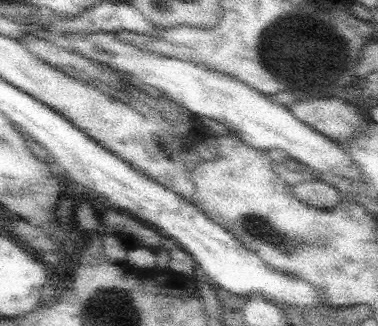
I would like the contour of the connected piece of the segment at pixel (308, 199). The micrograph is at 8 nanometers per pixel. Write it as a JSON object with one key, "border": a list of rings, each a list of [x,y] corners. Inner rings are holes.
{"border":[[[315,175],[311,179],[303,179],[299,185],[295,185],[293,195],[301,203],[307,203],[317,209],[335,209],[335,205],[339,205],[339,201],[341,201],[341,193],[337,191],[337,187],[329,185],[327,181],[319,179]]]}

